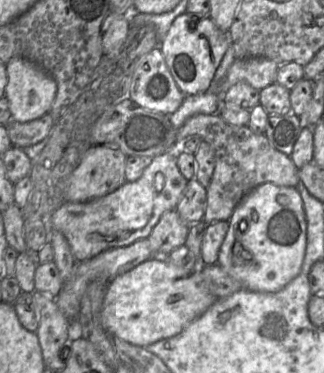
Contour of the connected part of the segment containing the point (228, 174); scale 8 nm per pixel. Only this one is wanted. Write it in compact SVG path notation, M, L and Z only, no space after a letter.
M196 114L177 129L176 143L182 143L190 135L198 135L201 141L208 142L215 153L215 168L207 187L207 203L203 217L207 224L220 220L229 221L243 197L263 183L296 187L299 182L299 169L290 156L275 149L265 134L254 133L248 126L232 125L219 114Z

